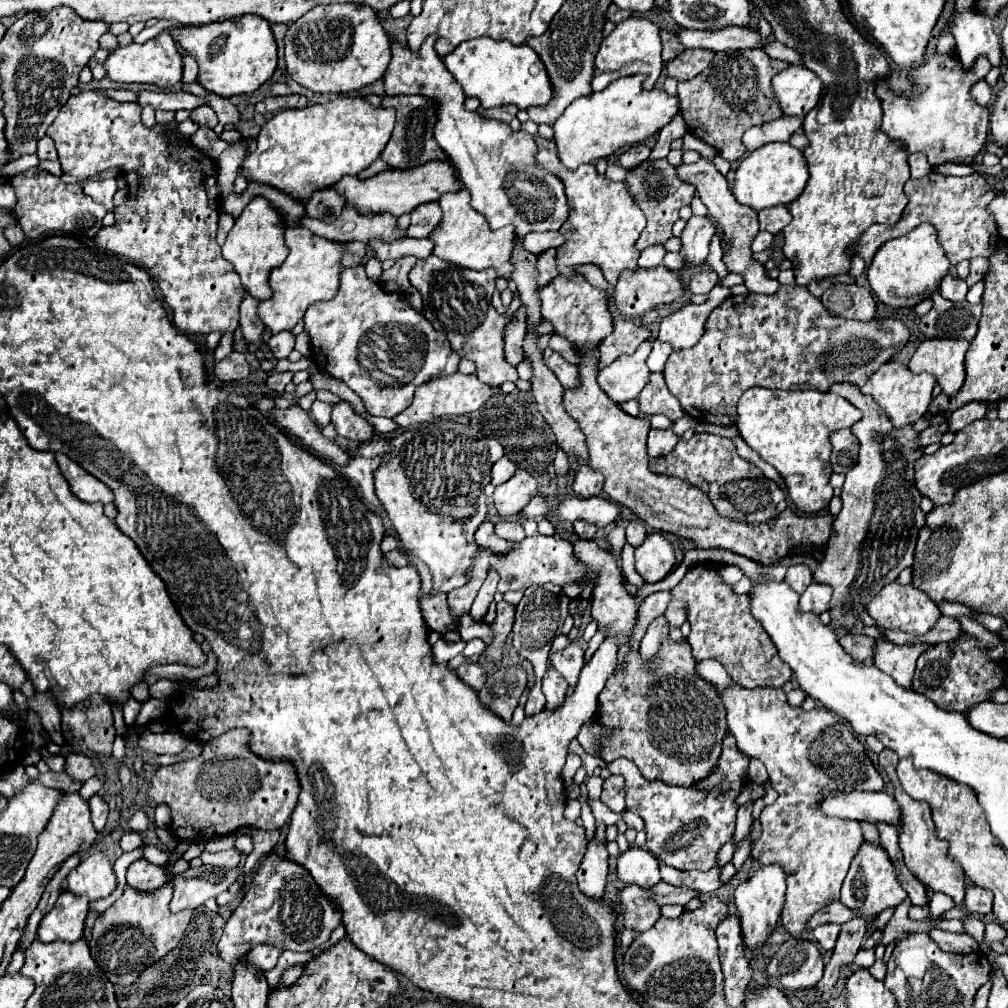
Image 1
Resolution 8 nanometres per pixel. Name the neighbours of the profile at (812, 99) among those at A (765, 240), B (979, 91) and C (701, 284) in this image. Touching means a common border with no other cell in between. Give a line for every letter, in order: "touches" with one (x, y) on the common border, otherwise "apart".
A: apart
B: apart
C: apart

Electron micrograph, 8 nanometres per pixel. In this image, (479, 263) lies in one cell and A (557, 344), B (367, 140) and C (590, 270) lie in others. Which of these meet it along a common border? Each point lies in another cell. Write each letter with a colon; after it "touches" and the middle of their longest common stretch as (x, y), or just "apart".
A: apart
B: apart
C: apart

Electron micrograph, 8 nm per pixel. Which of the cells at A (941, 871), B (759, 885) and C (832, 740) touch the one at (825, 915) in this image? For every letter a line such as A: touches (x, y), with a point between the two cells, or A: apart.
A: apart
B: apart
C: touches (818, 911)

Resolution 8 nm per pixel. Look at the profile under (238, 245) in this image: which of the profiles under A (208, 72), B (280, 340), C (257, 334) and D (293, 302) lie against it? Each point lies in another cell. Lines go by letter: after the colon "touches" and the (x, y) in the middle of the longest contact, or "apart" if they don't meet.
A: apart
B: apart
C: touches (253, 296)
D: touches (277, 266)

